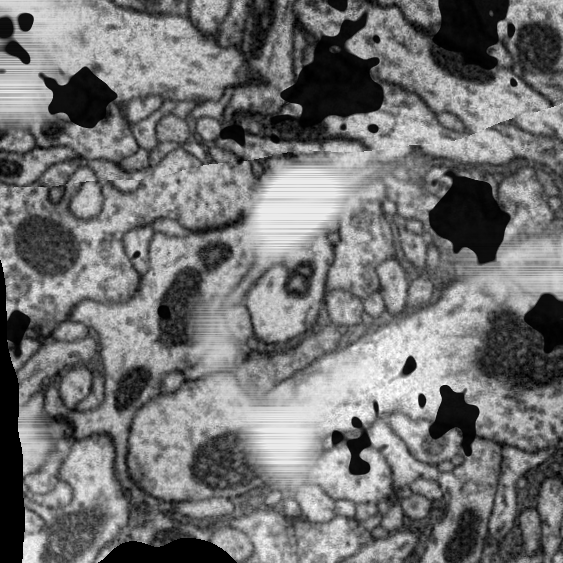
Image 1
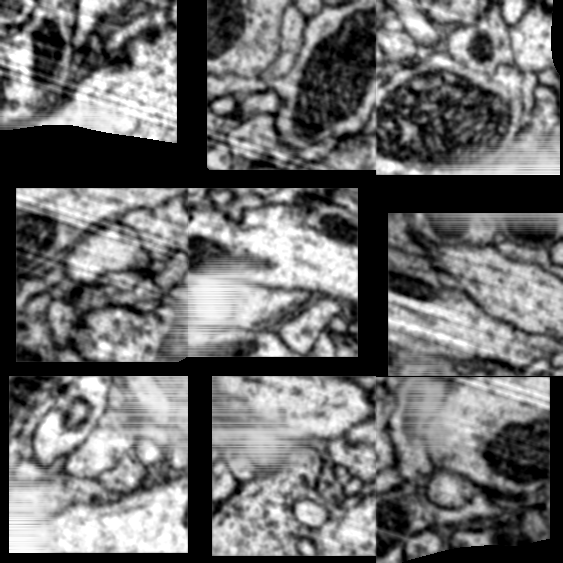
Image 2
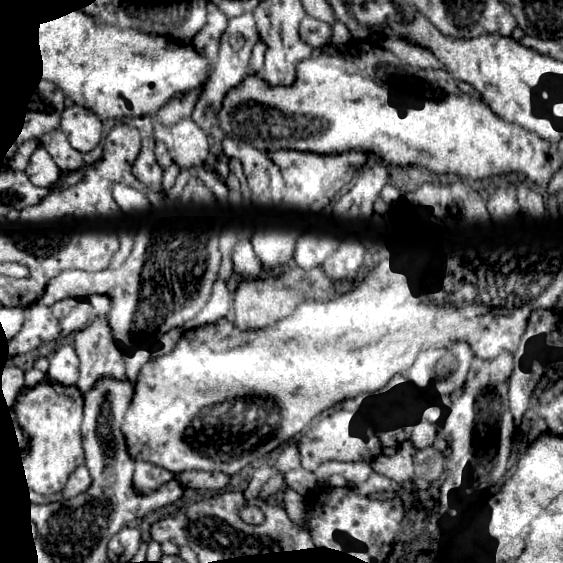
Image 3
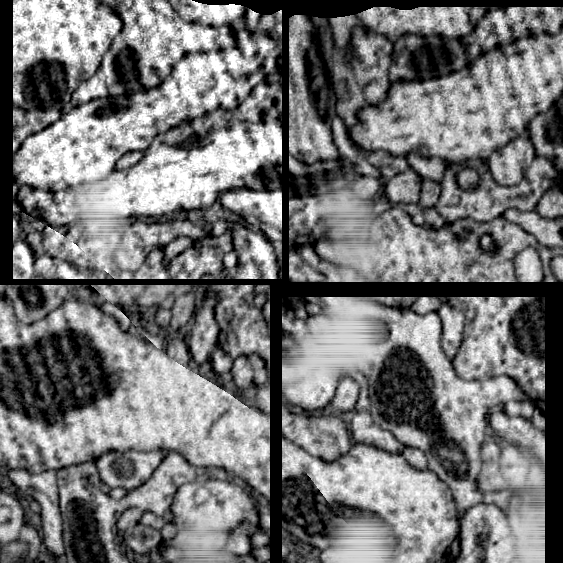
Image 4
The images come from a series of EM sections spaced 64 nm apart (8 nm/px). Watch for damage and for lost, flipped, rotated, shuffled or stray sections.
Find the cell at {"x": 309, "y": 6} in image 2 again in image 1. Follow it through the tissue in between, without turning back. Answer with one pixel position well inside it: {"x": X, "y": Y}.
{"x": 165, "y": 226}

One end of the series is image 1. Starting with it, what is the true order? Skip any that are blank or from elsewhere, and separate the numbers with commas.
1, 4, 3, 2

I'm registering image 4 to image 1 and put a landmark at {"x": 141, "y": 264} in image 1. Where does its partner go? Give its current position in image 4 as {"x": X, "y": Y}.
{"x": 448, "y": 341}

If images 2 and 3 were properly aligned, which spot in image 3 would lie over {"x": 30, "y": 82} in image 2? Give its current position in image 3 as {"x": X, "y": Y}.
{"x": 472, "y": 452}

